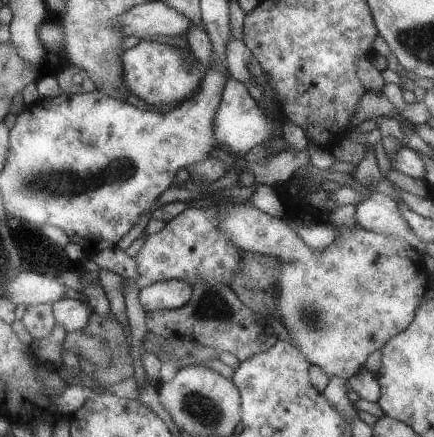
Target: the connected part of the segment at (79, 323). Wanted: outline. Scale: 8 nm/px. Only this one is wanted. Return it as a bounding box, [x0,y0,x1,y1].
[53,298,92,333]

